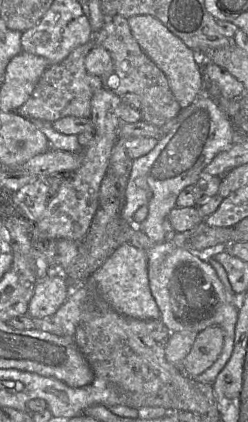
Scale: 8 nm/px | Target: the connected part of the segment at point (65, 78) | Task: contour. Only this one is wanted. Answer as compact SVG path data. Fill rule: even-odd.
M93 40L89 41L76 47L60 63L51 64L38 80L31 96L16 112L27 119L51 123L66 116L90 117L91 99L103 88L101 77L89 74L85 69L85 57L94 46Z

